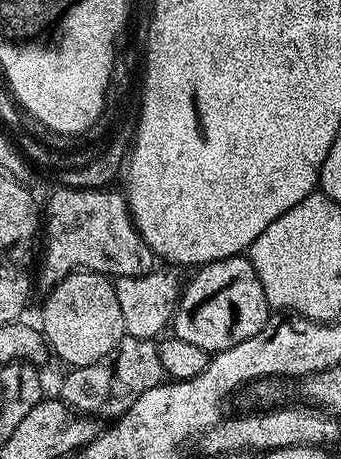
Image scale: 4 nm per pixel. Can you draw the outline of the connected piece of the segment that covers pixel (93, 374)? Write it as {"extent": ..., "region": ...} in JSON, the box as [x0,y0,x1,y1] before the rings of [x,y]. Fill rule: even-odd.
{"extent":[60,336,164,419],"region":[[[123,336],[118,345],[103,361],[97,361],[83,369],[71,368],[70,373],[62,381],[60,399],[69,409],[95,419],[117,419],[126,412],[126,408],[144,391],[152,391],[152,387],[163,384],[164,374],[160,367],[158,346],[149,337]]]}

